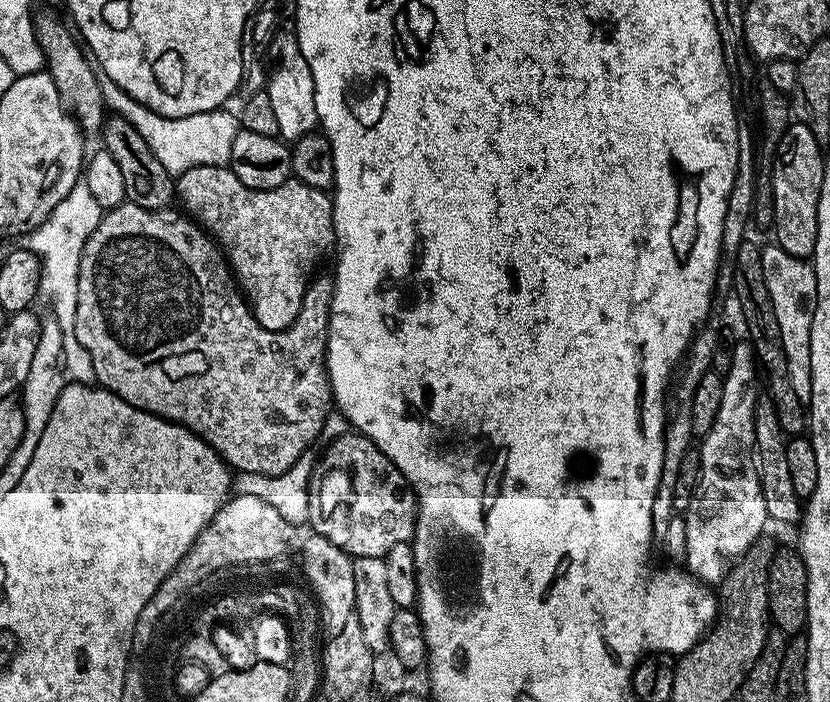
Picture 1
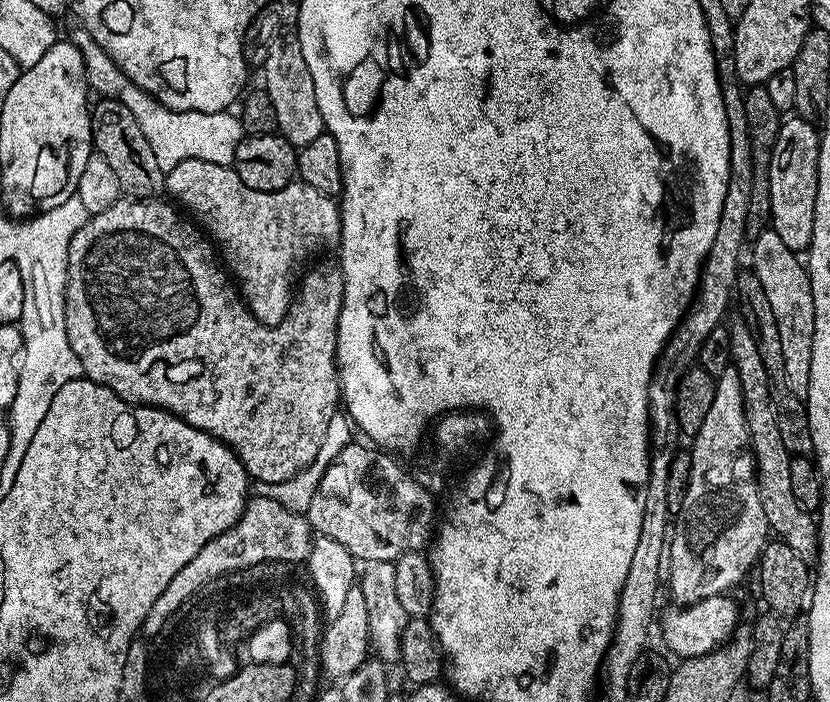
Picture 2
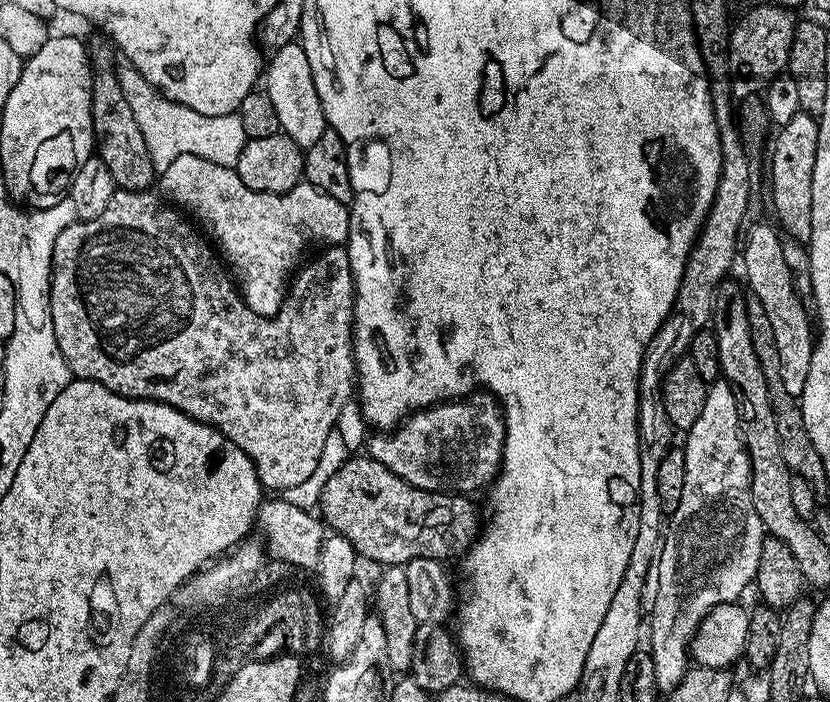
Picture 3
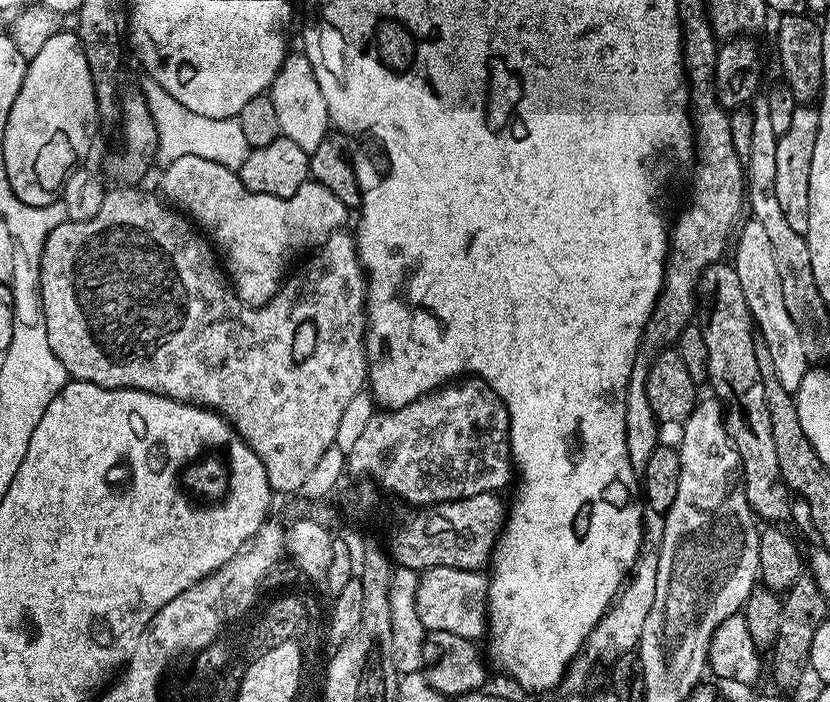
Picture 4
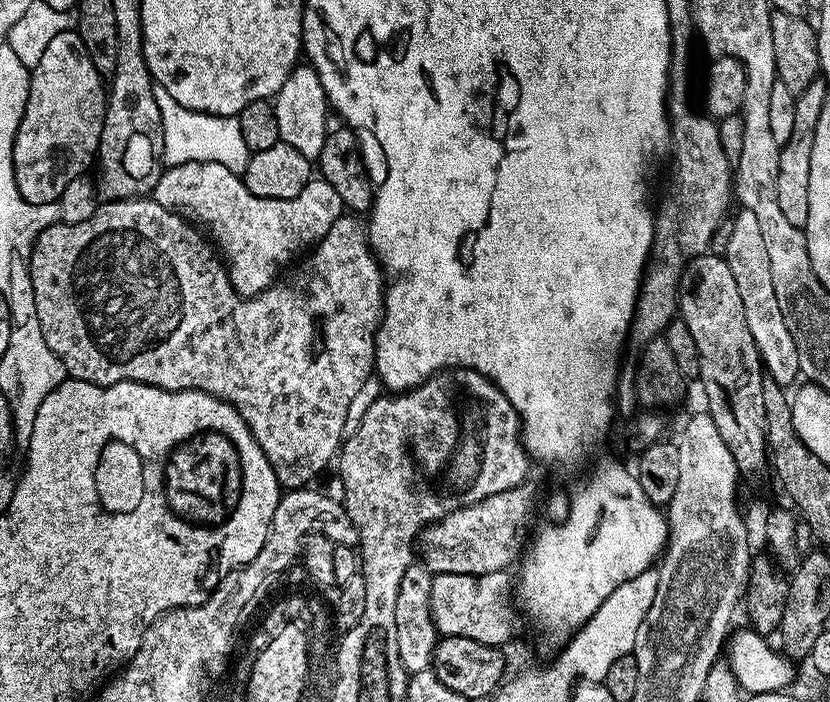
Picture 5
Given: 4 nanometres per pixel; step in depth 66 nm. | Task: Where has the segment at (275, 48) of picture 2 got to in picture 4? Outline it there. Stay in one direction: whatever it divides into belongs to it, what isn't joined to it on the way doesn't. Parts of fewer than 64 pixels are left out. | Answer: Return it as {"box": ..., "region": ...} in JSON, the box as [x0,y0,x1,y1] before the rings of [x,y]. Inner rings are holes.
{"box":[270,51,330,153],"region":[[[289,51],[274,78],[270,95],[274,110],[278,113],[280,135],[302,146],[304,152],[312,153],[318,147],[318,142],[322,142],[324,135],[330,131],[330,117],[326,110],[326,98],[322,98],[322,90],[318,86],[318,78],[314,78],[314,66],[310,66],[310,58],[303,51]]]}

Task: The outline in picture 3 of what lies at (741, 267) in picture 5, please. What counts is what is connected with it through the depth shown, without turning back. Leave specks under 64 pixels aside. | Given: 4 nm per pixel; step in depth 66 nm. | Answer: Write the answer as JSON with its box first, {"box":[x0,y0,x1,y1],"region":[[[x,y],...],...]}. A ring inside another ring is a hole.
{"box":[742,223,814,398],"region":[[[760,223],[750,230],[749,241],[746,242],[746,248],[742,253],[742,264],[744,260],[744,276],[748,279],[747,291],[756,296],[758,302],[762,302],[766,318],[770,318],[770,330],[774,330],[782,386],[786,386],[791,396],[798,398],[806,386],[806,374],[810,374],[814,324],[810,319],[809,309],[807,312],[803,302],[800,301],[803,299],[801,293],[796,290],[790,266],[786,266],[786,258],[782,258],[783,244],[781,233],[771,223]]]}

